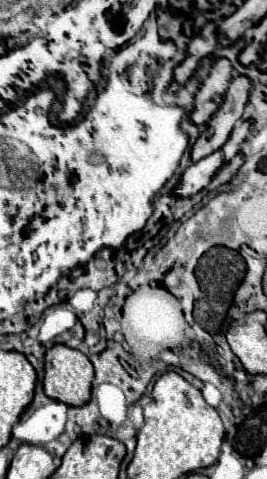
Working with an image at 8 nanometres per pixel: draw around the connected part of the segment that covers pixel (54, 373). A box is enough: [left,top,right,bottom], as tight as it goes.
[45,344,93,406]

